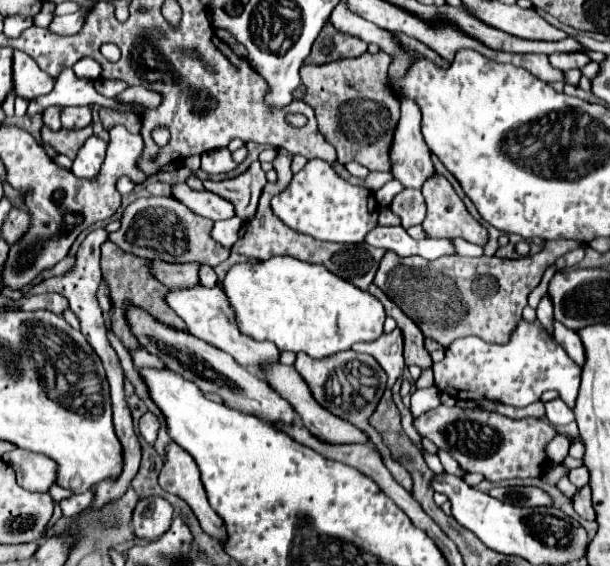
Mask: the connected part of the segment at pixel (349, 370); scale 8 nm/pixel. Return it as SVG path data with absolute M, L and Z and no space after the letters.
M345 350L345 352L337 352L337 354L329 356L329 358L315 360L315 358L309 358L309 354L299 352L297 354L297 360L295 360L295 368L305 378L305 382L311 388L311 394L317 398L317 402L323 408L327 408L335 416L345 418L347 422L355 424L357 428L361 428L371 438L371 442L383 454L383 462L389 468L389 472L393 474L393 478L401 486L405 486L405 490L411 492L411 476L409 476L409 472L405 468L401 468L399 462L395 462L391 458L389 450L381 442L381 436L367 422L369 416L373 414L373 410L377 408L377 402L381 400L381 396L385 392L385 382L387 382L387 374L381 370L381 366L375 362L375 358L369 356L369 354L359 354L355 350Z

